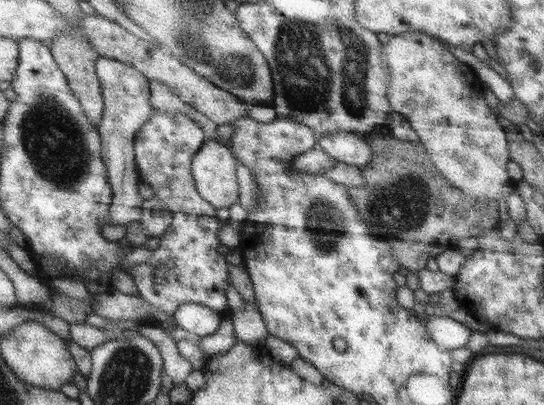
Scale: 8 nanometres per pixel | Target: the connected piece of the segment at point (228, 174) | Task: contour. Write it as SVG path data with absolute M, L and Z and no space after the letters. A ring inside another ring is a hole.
M210 140L194 158L198 189L216 208L229 208L240 196L237 158L220 141Z

